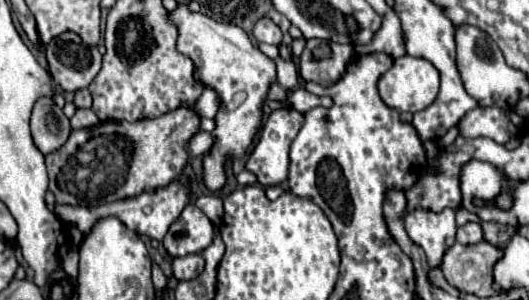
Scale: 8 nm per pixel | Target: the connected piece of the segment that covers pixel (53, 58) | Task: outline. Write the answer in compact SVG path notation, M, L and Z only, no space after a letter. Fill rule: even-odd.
M74 32L56 36L46 48L46 58L54 82L60 84L64 92L88 88L102 66L102 54L98 48L84 44Z

